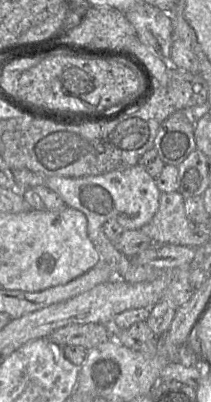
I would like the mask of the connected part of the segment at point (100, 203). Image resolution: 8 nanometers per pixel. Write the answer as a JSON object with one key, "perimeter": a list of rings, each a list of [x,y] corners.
{"perimeter":[[[135,165],[123,170],[115,170],[97,176],[60,177],[45,180],[46,186],[56,192],[67,206],[85,214],[88,222],[87,233],[98,251],[101,261],[112,267],[112,242],[103,232],[103,225],[113,219],[125,230],[139,230],[149,223],[159,209],[160,190],[155,179],[141,166]]]}

